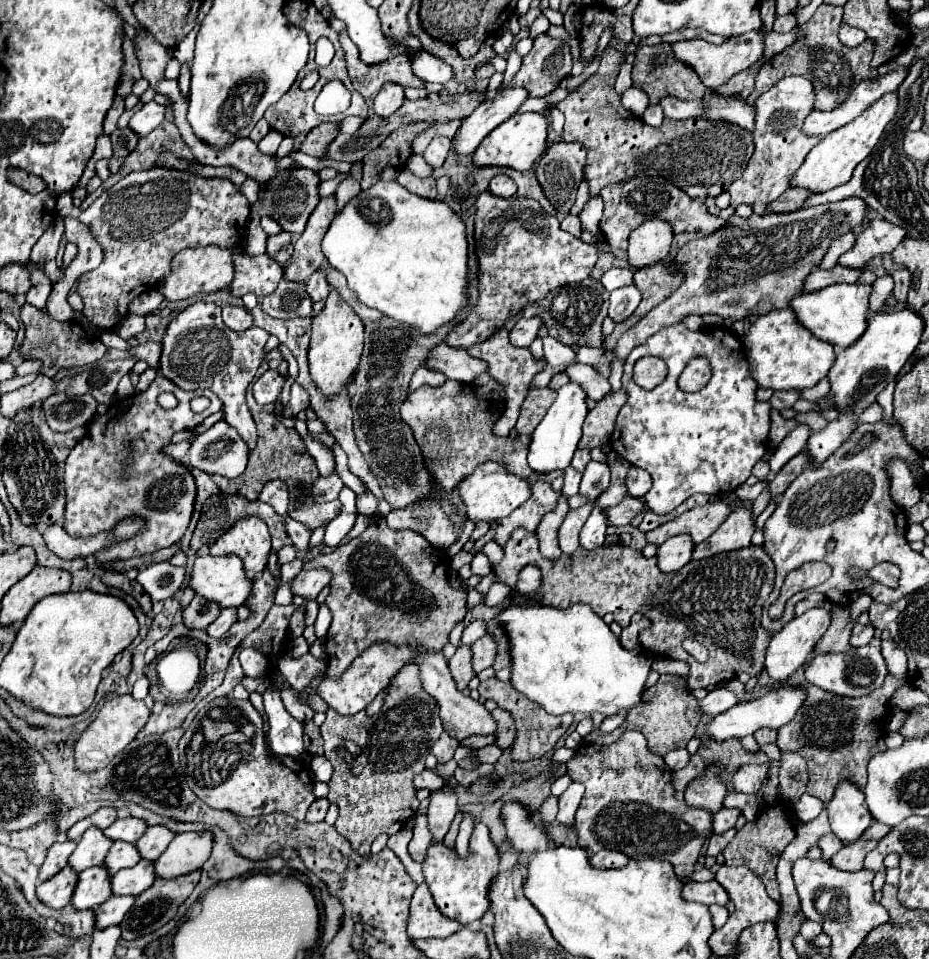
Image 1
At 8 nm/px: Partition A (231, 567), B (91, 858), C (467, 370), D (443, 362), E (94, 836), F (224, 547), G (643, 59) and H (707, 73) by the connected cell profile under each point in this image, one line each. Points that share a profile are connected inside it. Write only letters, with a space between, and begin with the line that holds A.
A
B E
C D
F
G
H

